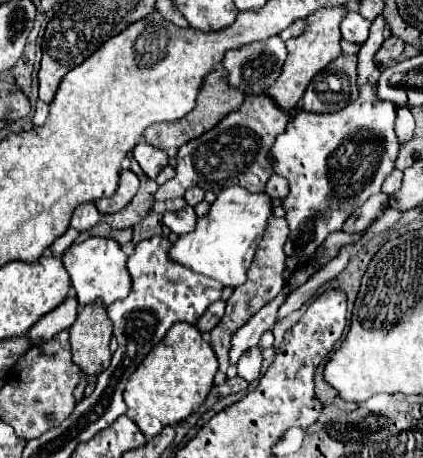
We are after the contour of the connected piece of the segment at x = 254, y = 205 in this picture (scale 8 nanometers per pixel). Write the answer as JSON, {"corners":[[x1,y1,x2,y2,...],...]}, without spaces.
{"corners":[[229,186,217,194,211,210,197,218,197,226,189,234,181,234,169,248,169,258,189,270,217,278,225,286,241,286,247,278,247,270,253,262,261,232,265,232,265,220,271,214,271,198,263,192,249,192,241,186]]}

